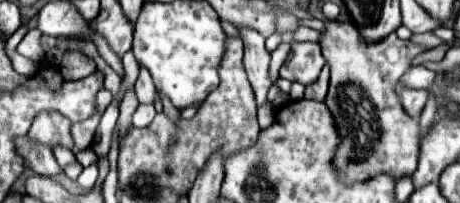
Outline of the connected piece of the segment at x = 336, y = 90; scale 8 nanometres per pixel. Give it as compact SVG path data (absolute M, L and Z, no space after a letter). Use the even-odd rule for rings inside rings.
M326 22L320 46L330 64L330 90L324 102L342 136L334 158L340 178L344 182L364 182L380 172L394 178L412 174L418 162L420 126L418 118L410 118L402 110L398 80L410 68L412 56L424 50L400 40L396 32L382 38L382 42L366 42L352 22ZM348 160L356 162L356 168L348 168Z

